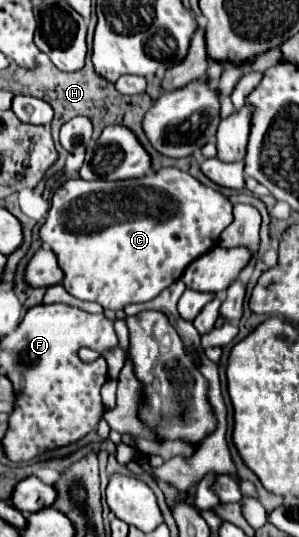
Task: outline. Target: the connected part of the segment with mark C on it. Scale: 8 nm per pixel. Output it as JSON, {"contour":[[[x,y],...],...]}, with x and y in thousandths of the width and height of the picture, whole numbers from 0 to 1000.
{"contour":[[[565,311],[565,315],[538,315],[538,318],[518,318],[505,326],[485,326],[472,333],[425,333],[425,337],[284,337],[284,333],[237,333],[224,341],[211,341],[191,359],[177,363],[177,374],[171,374],[171,389],[164,389],[164,400],[151,408],[151,415],[137,419],[137,445],[144,445],[144,460],[164,460],[177,464],[177,471],[191,475],[197,482],[197,497],[211,501],[217,508],[217,520],[211,520],[211,534],[258,557],[271,561],[318,561],[331,564],[344,575],[378,575],[378,579],[398,579],[411,575],[418,568],[431,564],[472,564],[472,561],[498,561],[512,553],[525,553],[552,534],[565,534],[572,527],[585,527],[619,497],[659,482],[672,471],[712,464],[726,453],[732,453],[732,438],[746,434],[746,426],[779,412],[779,400],[773,400],[773,374],[732,359],[726,352],[706,352],[692,345],[679,345],[672,337],[659,337],[652,330],[639,330],[632,322],[619,318],[599,318],[585,311]]]}

